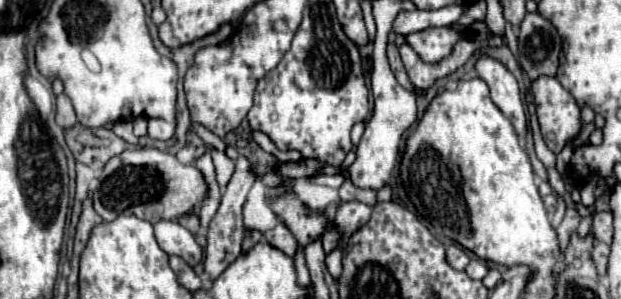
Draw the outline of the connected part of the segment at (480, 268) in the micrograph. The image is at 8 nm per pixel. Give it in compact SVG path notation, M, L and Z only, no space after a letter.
M472 260L468 266L466 266L466 270L464 270L470 278L474 278L474 280L482 280L486 274L488 274L488 268L486 268L486 264L482 262L482 260Z

